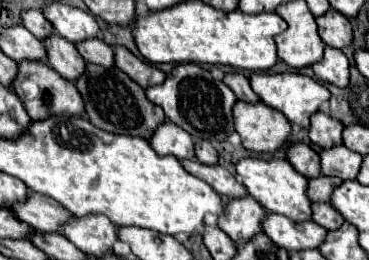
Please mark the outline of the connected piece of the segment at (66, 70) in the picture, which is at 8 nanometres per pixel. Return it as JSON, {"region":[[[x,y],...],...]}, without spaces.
{"region":[[[51,34],[49,38],[45,38],[43,46],[47,50],[49,66],[57,70],[63,78],[73,82],[73,78],[77,78],[77,74],[85,70],[85,60],[81,58],[81,54],[77,54],[77,48],[59,34]]]}

